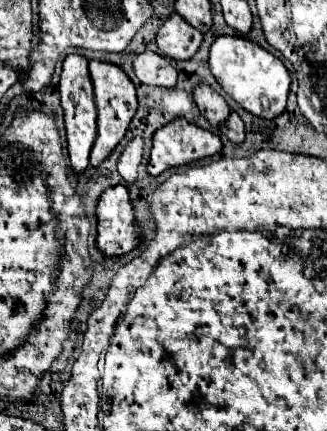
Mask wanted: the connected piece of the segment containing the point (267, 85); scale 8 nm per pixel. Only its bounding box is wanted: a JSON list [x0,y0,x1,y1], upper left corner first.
[208,36,290,120]

